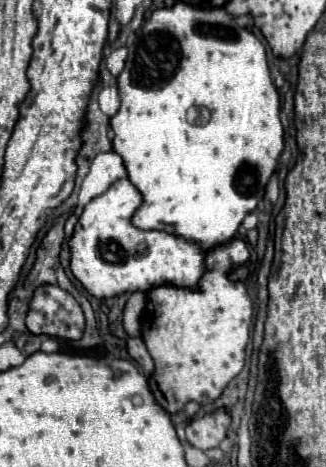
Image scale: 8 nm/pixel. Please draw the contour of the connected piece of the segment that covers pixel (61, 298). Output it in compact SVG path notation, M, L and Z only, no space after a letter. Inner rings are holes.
M59 286L37 288L27 314L27 328L33 334L49 334L67 340L83 336L85 318L77 300Z

